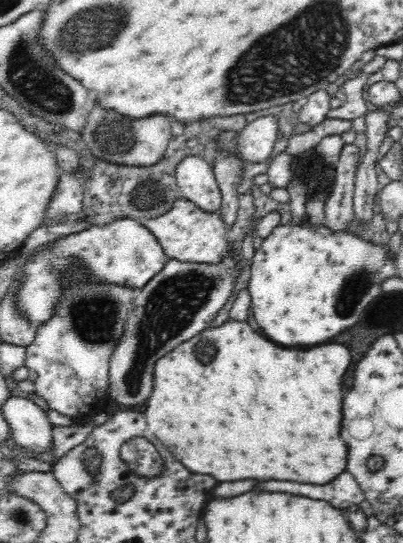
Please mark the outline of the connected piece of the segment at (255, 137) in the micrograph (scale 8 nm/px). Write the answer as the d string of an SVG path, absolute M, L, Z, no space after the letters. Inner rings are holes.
M263 116L251 121L240 132L236 153L244 165L264 162L279 141L280 122L277 116Z

